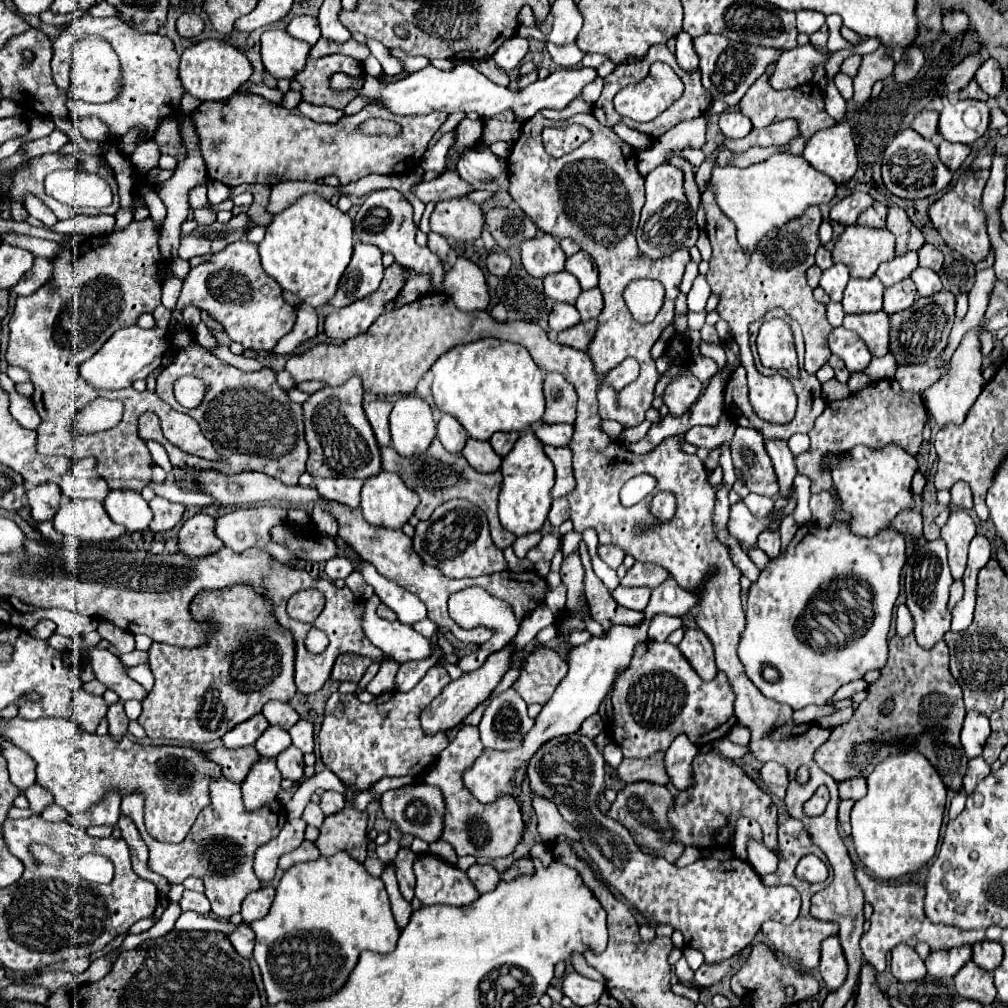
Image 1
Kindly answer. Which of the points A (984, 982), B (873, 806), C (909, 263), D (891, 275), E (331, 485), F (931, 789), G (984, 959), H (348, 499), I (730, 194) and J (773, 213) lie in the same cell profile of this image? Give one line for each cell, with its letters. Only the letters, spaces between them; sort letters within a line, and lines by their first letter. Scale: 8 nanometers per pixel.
A
B F
C D
E H
G
I J

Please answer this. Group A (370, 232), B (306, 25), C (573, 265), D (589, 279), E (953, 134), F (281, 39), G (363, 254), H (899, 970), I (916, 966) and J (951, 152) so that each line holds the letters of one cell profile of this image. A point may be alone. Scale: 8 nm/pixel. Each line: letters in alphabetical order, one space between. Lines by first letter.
A
B
C D
E
F
G
H I
J

